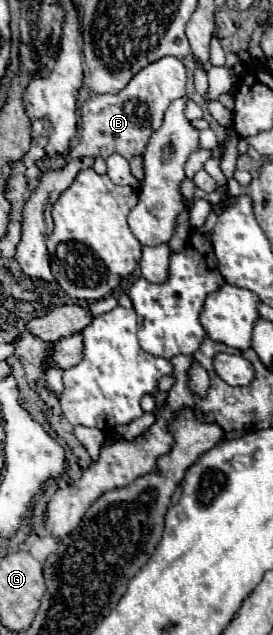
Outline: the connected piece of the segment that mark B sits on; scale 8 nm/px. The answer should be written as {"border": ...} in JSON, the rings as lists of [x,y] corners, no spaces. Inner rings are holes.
{"border":[[[160,59],[150,67],[144,67],[134,79],[118,93],[118,95],[92,95],[80,107],[80,137],[74,147],[68,149],[66,157],[104,157],[108,159],[112,153],[120,153],[126,159],[140,155],[150,135],[162,125],[164,113],[172,101],[186,95],[186,69],[180,59]]]}

